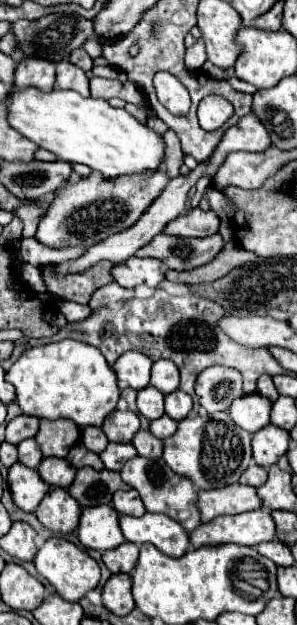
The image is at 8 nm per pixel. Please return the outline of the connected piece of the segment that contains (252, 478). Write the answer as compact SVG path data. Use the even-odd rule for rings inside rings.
M250 465L244 475L240 477L240 483L242 485L252 485L252 487L260 487L266 483L266 477L268 477L268 471L260 465Z

